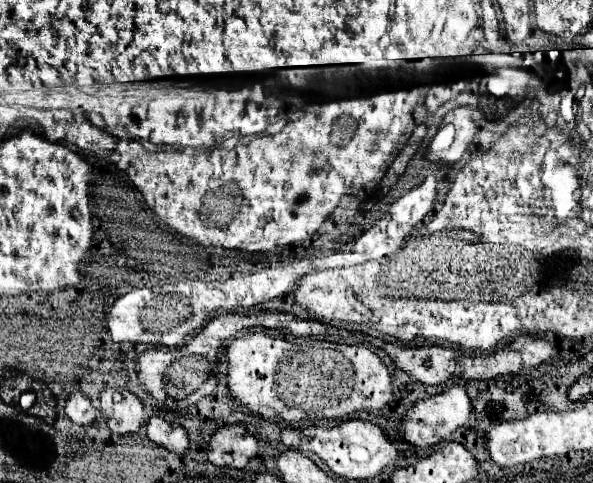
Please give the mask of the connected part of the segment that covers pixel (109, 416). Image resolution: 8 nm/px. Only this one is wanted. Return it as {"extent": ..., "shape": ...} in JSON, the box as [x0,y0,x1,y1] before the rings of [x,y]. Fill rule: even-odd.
{"extent":[100,389,144,433],"shape":[[[106,389],[100,395],[100,413],[112,433],[136,433],[144,421],[144,403],[128,389]]]}

